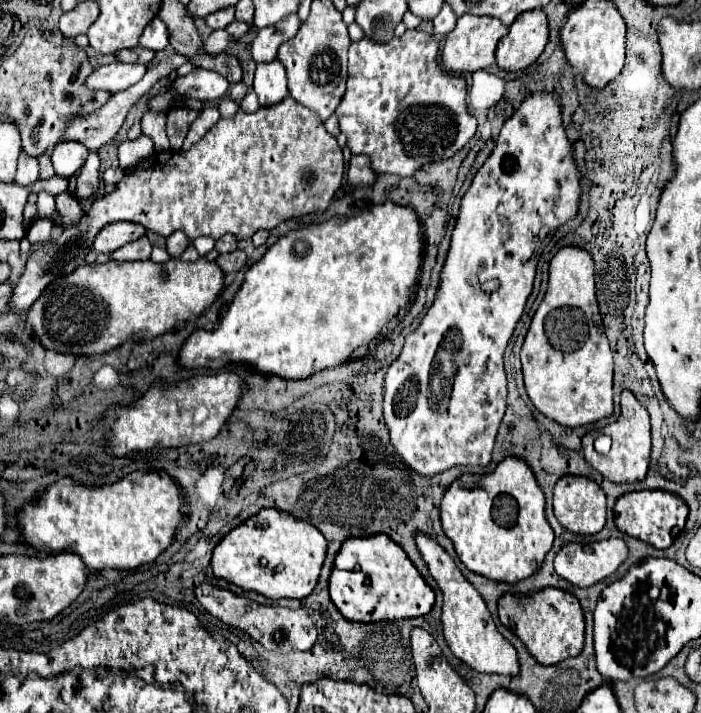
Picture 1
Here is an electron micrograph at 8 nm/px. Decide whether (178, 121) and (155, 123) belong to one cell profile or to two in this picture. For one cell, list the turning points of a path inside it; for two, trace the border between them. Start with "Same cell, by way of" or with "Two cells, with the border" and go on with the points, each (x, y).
Two cells, with the border (166, 115), (166, 132), (168, 135), (169, 145), (171, 149)

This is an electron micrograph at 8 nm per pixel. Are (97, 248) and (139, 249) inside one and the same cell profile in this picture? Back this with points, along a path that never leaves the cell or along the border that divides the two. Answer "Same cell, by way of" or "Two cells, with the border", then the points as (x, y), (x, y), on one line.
Two cells, with the border (111, 255), (116, 250), (122, 248), (122, 246), (146, 235)

